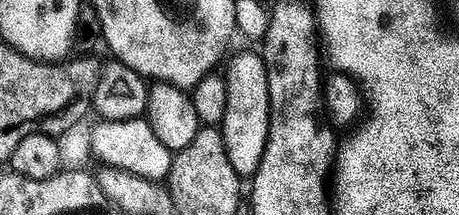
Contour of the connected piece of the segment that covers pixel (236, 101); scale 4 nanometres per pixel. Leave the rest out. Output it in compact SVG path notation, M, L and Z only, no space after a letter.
M244 51L231 61L224 78L227 85L227 113L222 132L228 158L242 179L250 179L260 170L269 141L272 100L269 93L268 64L263 54Z

